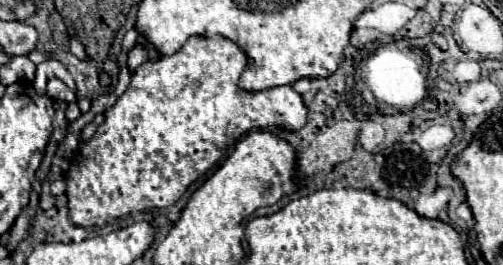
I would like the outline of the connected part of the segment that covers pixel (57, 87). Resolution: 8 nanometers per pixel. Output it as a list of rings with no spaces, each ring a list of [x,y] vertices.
[[[51,78],[49,80],[49,98],[55,100],[65,100],[67,103],[76,103],[77,96],[73,90],[69,90],[59,78]]]

